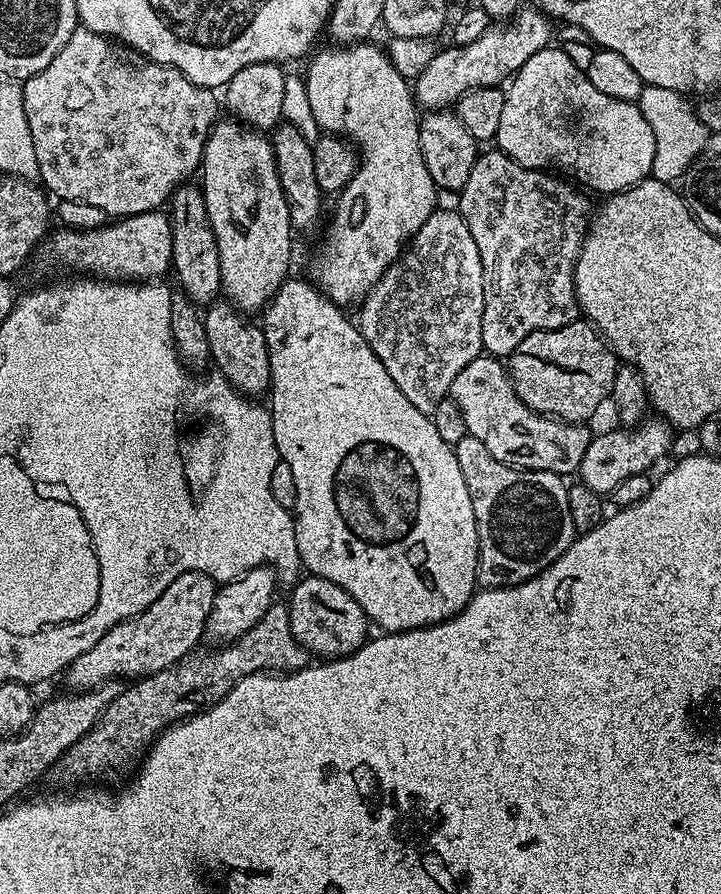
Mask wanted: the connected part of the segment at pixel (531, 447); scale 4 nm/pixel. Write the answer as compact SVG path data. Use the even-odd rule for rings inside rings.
M481 354L474 358L474 362L465 366L462 374L454 378L450 397L462 412L467 435L478 438L478 442L482 442L482 446L486 446L486 450L490 450L490 454L498 458L498 462L509 464L512 468L525 468L531 472L552 472L565 478L571 477L571 472L572 475L579 473L586 446L590 446L594 435L593 429L588 429L589 425L584 422L557 420L533 412L530 406L526 406L526 402L517 398L512 379L508 376L508 369L497 357Z

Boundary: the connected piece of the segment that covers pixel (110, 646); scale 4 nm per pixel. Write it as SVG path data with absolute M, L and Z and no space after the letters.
M184 572L174 578L174 582L170 582L170 586L166 586L166 590L162 590L162 594L158 594L158 598L154 598L154 602L150 602L146 610L128 620L113 623L112 628L106 630L102 638L98 638L97 644L86 650L86 654L78 654L78 658L74 658L74 662L70 662L68 668L64 669L62 680L69 684L69 689L86 692L109 682L132 682L141 676L153 676L174 666L181 658L194 651L199 640L205 639L204 627L214 606L217 587L217 581L201 572Z

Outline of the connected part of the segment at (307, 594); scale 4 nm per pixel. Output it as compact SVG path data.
M308 574L297 579L291 592L292 597L286 600L288 625L296 641L313 657L340 660L357 652L369 639L368 615L362 606L358 606L358 602L354 602L354 598L350 598L350 594L346 594L346 590L342 590L342 586L334 586L334 582L326 578Z

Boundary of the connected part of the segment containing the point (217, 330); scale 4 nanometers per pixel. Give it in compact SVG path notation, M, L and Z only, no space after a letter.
M224 298L207 305L203 309L202 315L206 326L206 342L210 346L210 360L213 365L216 363L215 371L224 376L226 382L230 382L230 386L234 386L241 396L260 398L263 392L265 395L272 387L272 379L270 378L270 354L266 350L263 327L259 323L251 324L248 321L251 319L245 313Z

